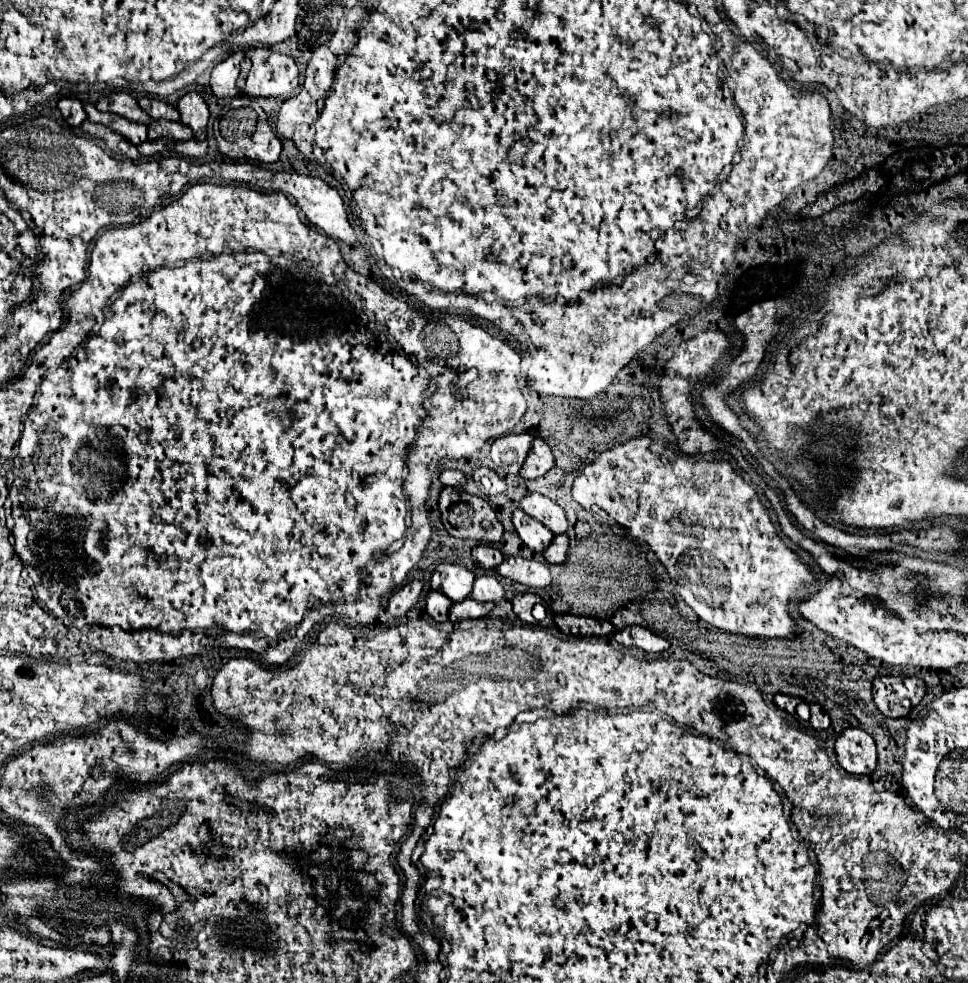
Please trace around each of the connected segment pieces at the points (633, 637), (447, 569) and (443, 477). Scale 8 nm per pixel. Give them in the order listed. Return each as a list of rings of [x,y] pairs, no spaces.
[[[628,626],[620,632],[614,634],[616,642],[620,642],[626,648],[638,648],[644,650],[648,654],[658,654],[658,652],[666,652],[670,648],[670,642],[656,636],[654,632],[650,632],[644,626]]]
[[[440,564],[432,574],[432,590],[446,594],[452,602],[466,600],[472,594],[474,574],[458,564]]]
[[[444,470],[440,474],[440,482],[444,486],[452,486],[452,488],[462,488],[466,484],[466,476],[460,470]]]

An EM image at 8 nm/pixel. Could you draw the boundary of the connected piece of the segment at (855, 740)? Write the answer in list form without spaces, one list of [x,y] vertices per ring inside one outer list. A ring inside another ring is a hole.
[[[846,728],[836,740],[838,764],[850,774],[872,774],[876,770],[876,744],[860,728]]]

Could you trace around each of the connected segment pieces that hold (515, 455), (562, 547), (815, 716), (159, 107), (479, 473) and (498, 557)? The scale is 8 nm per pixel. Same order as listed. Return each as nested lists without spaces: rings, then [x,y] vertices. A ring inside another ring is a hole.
[[[512,434],[502,436],[492,444],[492,462],[498,470],[508,474],[518,474],[530,448],[534,436],[530,434]]]
[[[566,534],[554,536],[554,540],[552,540],[552,544],[548,546],[548,550],[542,552],[542,554],[544,554],[544,558],[546,558],[550,564],[562,564],[562,562],[566,560],[566,554],[568,554],[568,544],[570,544],[570,540],[568,540]]]
[[[810,704],[810,720],[806,722],[808,728],[814,728],[814,730],[826,730],[830,726],[830,716],[818,706],[818,704]]]
[[[140,98],[138,100],[140,108],[152,116],[154,120],[160,120],[160,118],[166,118],[166,120],[180,120],[180,114],[176,112],[174,106],[162,102],[162,100],[156,100],[156,98]]]
[[[478,468],[474,471],[473,480],[481,486],[486,495],[497,495],[506,492],[506,482],[488,468]]]
[[[474,546],[472,548],[472,560],[478,568],[494,570],[496,566],[502,564],[504,554],[498,548],[492,548],[492,546]]]

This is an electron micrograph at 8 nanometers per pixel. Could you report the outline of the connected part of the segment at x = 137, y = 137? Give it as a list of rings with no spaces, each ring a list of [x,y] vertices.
[[[92,104],[86,106],[86,114],[88,114],[88,120],[112,128],[114,132],[122,134],[126,140],[132,140],[132,144],[136,144],[136,146],[142,144],[144,140],[148,140],[148,128],[146,128],[144,124],[130,122],[130,120],[126,120],[126,118],[122,118],[122,116],[116,116],[116,114],[98,112],[96,106],[92,106]]]

